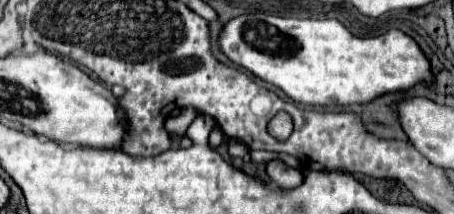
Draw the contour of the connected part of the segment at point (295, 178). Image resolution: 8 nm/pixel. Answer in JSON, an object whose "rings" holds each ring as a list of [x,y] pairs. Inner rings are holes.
{"rings":[[[281,160],[269,162],[267,164],[267,174],[281,188],[297,188],[297,186],[303,184],[303,172],[299,172],[295,168],[289,168]]]}

